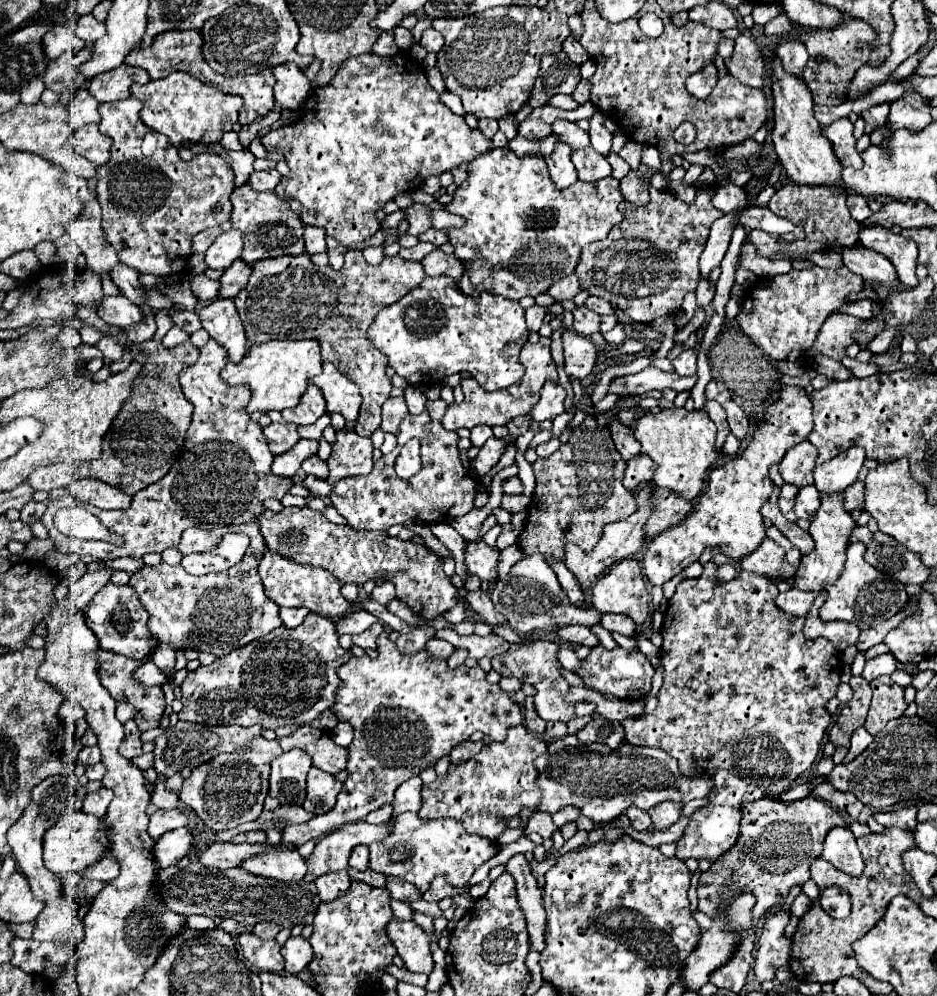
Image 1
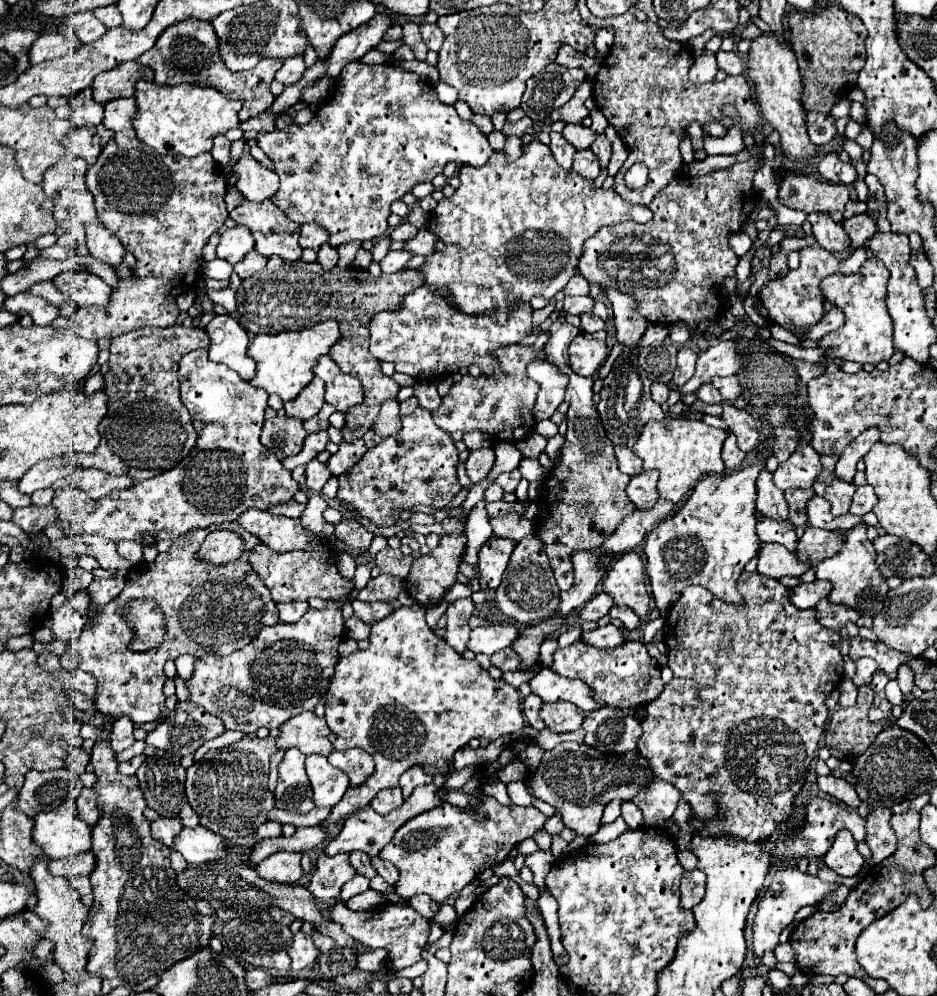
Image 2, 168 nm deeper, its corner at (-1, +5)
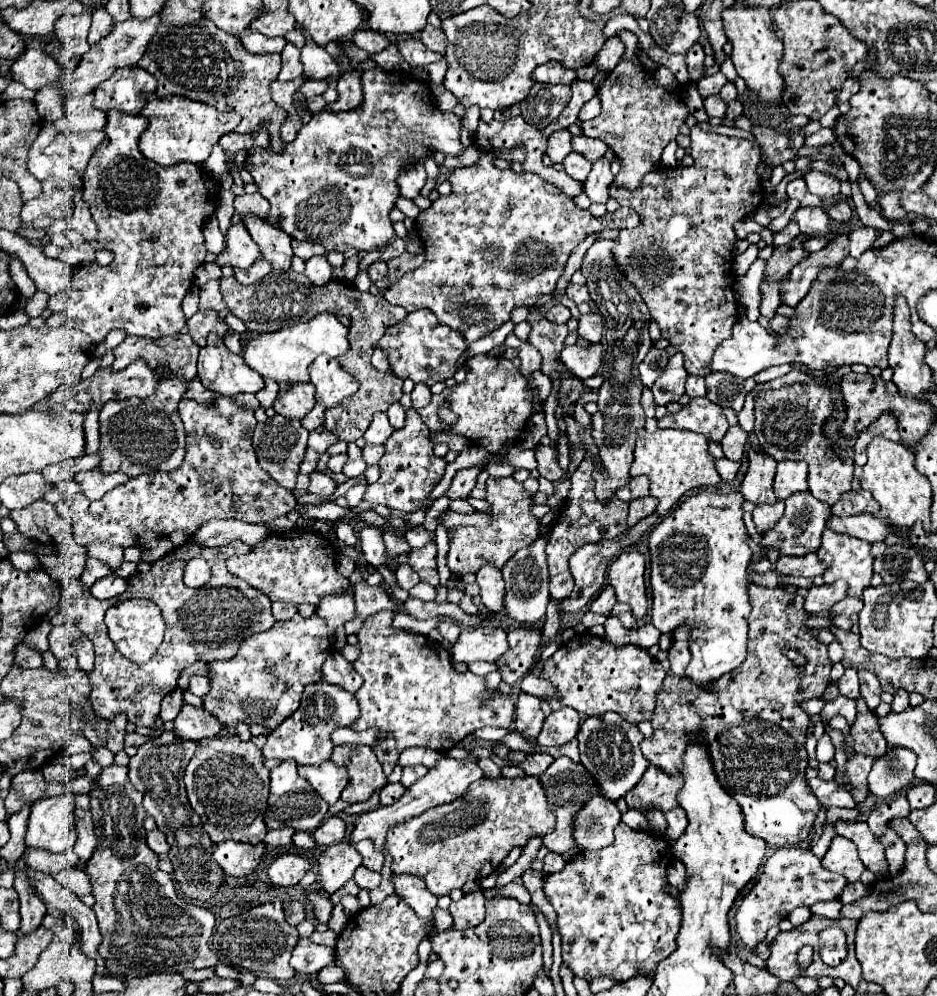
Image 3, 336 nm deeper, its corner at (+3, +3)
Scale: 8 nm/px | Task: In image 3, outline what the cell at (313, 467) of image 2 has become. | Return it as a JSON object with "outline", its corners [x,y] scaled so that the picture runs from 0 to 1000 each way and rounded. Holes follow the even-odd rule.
{"outline":[[[334,473],[332,477],[332,487],[330,487],[330,495],[336,495],[336,497],[343,497],[343,499],[351,499],[355,493],[358,493],[358,483],[340,473]]]}

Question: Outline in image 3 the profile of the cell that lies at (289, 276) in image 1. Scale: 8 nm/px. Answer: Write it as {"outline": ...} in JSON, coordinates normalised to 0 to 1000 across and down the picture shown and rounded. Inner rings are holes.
{"outline":[[[313,270],[308,272],[296,272],[283,276],[276,284],[270,286],[257,286],[253,284],[251,278],[236,280],[236,294],[238,300],[244,308],[244,312],[255,318],[261,328],[276,336],[276,334],[289,334],[298,332],[311,326],[317,326],[321,322],[334,320],[338,314],[358,314],[372,318],[372,352],[360,358],[360,364],[375,374],[383,383],[383,393],[381,397],[368,401],[366,407],[360,408],[355,415],[347,415],[347,429],[355,437],[360,437],[362,443],[381,443],[387,439],[390,429],[394,429],[396,419],[400,413],[413,413],[417,405],[426,403],[430,397],[430,383],[419,377],[419,374],[407,374],[396,366],[396,356],[398,356],[398,346],[407,340],[411,334],[411,328],[426,324],[432,320],[434,310],[426,306],[417,306],[415,302],[409,300],[409,296],[396,296],[387,294],[379,288],[379,284],[366,282],[366,280],[353,280],[349,286],[334,286],[323,274],[315,274]]]}

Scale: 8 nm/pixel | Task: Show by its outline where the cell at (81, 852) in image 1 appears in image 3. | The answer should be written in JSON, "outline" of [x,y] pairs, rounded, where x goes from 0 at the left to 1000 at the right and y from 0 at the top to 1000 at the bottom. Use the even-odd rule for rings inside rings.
{"outline":[[[69,796],[57,802],[44,802],[33,808],[33,818],[29,824],[29,838],[27,848],[33,852],[48,852],[54,856],[72,856],[82,846],[82,832],[80,832],[80,802],[78,796]]]}

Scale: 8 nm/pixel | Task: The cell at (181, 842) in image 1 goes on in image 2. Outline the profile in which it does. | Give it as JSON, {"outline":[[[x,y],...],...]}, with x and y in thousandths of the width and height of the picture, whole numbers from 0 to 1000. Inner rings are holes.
{"outline":[[[212,828],[208,832],[195,832],[187,840],[185,852],[191,854],[200,866],[215,868],[221,864],[236,864],[240,860],[242,842]]]}

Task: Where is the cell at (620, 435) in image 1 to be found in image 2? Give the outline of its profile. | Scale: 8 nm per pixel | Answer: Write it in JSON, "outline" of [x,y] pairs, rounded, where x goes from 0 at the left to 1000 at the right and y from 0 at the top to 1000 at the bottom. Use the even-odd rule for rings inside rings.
{"outline":[[[656,449],[656,457],[658,457],[658,461],[661,461],[661,471],[663,471],[665,475],[669,475],[671,479],[686,475],[686,465],[684,465],[684,461],[682,461],[673,451]]]}

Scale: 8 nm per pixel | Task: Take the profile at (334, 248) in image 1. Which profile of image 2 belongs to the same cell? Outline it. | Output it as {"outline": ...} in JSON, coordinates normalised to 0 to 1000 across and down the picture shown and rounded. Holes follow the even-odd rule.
{"outline":[[[351,244],[343,246],[343,250],[340,250],[340,254],[338,254],[338,264],[340,264],[345,270],[355,270],[355,268],[360,266],[360,260],[362,260],[362,256],[360,256],[360,252],[358,252]]]}

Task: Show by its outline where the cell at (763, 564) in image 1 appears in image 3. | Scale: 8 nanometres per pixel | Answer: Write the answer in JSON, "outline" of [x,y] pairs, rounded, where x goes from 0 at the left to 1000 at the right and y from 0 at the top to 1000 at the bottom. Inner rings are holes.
{"outline":[[[863,555],[855,559],[834,557],[827,565],[827,573],[846,579],[872,579],[880,573],[880,567],[872,561],[872,555]]]}

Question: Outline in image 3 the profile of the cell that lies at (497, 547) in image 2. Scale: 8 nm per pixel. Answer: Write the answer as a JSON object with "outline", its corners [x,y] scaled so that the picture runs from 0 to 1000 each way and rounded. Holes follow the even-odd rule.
{"outline":[[[518,565],[509,573],[509,587],[513,589],[513,603],[524,615],[537,613],[537,579],[526,565]]]}

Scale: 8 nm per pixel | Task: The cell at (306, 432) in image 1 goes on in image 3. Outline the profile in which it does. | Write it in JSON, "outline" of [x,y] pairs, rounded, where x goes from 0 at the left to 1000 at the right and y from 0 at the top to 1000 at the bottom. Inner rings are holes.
{"outline":[[[340,405],[323,419],[323,423],[321,423],[321,427],[328,431],[328,433],[336,433],[340,427],[345,427],[345,423],[347,423],[347,409],[343,409]]]}

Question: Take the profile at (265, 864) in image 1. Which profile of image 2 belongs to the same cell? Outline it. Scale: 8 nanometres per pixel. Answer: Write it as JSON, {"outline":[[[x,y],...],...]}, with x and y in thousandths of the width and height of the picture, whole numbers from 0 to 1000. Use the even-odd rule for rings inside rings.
{"outline":[[[298,854],[279,864],[272,874],[283,885],[315,889],[323,881],[321,872],[321,856]]]}

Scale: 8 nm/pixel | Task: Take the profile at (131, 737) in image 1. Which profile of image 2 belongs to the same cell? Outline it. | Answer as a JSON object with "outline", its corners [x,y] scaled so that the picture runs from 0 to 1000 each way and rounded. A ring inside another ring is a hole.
{"outline":[[[129,720],[123,724],[121,734],[118,734],[118,750],[123,756],[136,752],[142,748],[144,740],[142,740],[142,724],[138,720]]]}

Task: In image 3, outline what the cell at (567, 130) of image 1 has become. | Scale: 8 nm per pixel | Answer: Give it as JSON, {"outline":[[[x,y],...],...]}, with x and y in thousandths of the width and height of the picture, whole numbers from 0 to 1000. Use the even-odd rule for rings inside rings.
{"outline":[[[614,136],[609,140],[609,146],[612,146],[612,152],[624,156],[629,162],[637,162],[641,156],[646,156],[646,150],[648,150],[648,146],[641,140],[631,140],[624,136]]]}

